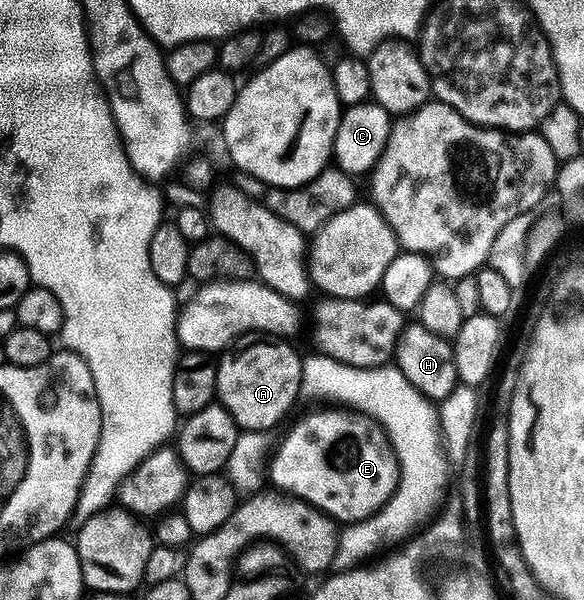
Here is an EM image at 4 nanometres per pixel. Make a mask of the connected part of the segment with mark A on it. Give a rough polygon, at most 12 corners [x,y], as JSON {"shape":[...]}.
{"shape":[[248,334],[217,362],[218,405],[274,431],[300,401],[303,358]]}

